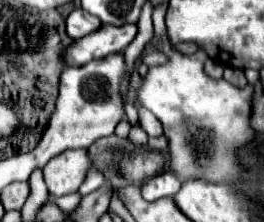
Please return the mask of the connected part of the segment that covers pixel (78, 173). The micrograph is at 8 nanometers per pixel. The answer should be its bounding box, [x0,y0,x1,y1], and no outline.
[43,148,91,196]

